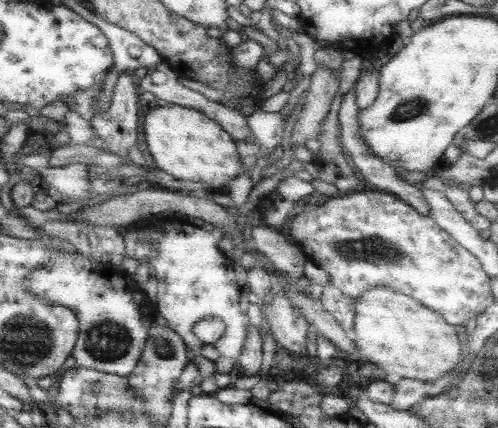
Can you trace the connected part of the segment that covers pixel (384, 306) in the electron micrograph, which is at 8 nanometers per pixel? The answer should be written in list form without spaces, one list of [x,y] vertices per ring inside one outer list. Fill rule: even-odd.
[[[371,287],[367,289],[367,291],[363,293],[359,293],[357,299],[354,301],[353,308],[353,322],[350,328],[353,329],[353,334],[355,334],[355,338],[353,338],[352,342],[355,344],[355,348],[357,348],[358,354],[360,354],[361,361],[365,363],[370,363],[371,365],[379,366],[381,370],[386,374],[387,377],[391,377],[391,379],[410,379],[410,380],[419,380],[423,382],[432,382],[433,380],[440,379],[441,376],[452,372],[453,367],[455,367],[461,357],[461,344],[457,342],[457,336],[455,336],[455,328],[453,326],[449,326],[449,324],[445,324],[443,322],[443,318],[441,316],[437,316],[435,312],[431,312],[431,310],[427,310],[427,308],[423,308],[423,305],[419,304],[415,299],[410,296],[395,292],[389,288],[385,287]]]

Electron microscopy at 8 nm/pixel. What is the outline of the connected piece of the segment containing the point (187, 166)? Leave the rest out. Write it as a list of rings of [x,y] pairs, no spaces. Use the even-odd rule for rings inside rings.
[[[171,103],[151,104],[143,119],[143,140],[159,172],[179,181],[200,182],[208,191],[223,188],[242,172],[236,142],[216,122],[191,108]]]

